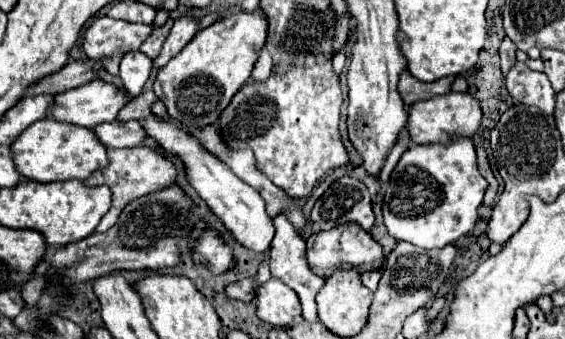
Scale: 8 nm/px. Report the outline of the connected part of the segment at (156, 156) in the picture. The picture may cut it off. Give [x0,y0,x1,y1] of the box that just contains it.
[84,146,178,232]

